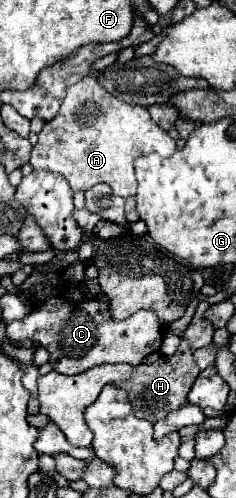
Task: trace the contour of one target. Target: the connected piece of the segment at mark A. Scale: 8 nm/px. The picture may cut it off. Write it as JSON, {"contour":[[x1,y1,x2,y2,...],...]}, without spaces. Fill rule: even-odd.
{"contour":[[89,75,75,83,59,115,45,123,39,133,39,143,31,151,33,169,45,169,61,173,73,191,91,189,97,183,107,183,115,195,133,197,137,193,137,179,133,173,133,161,139,155,159,151,167,157,175,151,175,141,169,131,161,129,141,105,129,105,103,89,97,77]]}

